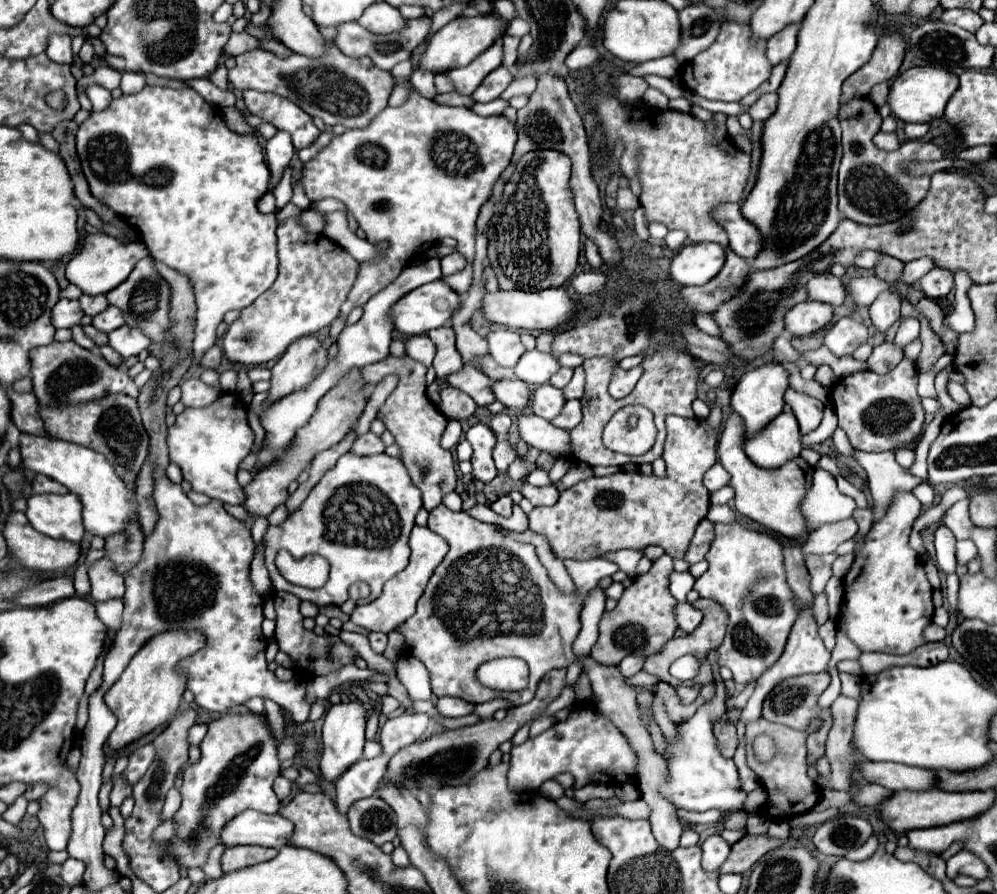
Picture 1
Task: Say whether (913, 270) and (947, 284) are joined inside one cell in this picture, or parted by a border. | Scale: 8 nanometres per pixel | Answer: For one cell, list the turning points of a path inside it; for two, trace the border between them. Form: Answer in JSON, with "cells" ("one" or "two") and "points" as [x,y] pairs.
{"cells":"two","points":[[917,285],[919,283],[919,280],[923,276],[925,276],[925,274],[928,274],[931,270],[933,270],[933,268],[936,267]]}

